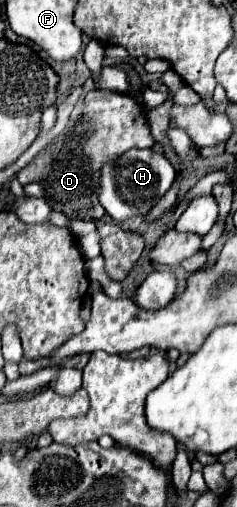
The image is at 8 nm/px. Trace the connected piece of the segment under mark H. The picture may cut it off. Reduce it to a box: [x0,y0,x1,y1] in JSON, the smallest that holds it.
[100,149,176,221]

